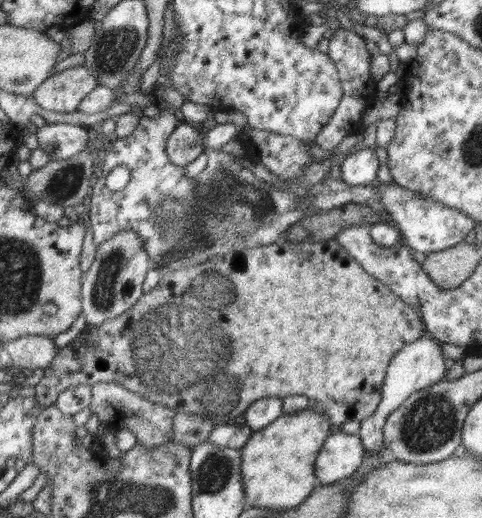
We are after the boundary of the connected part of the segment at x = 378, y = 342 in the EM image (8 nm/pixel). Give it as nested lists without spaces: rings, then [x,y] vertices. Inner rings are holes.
[[[280,238],[278,242],[270,245],[262,245],[254,248],[240,248],[238,250],[232,250],[227,254],[218,254],[212,256],[212,258],[208,258],[206,262],[194,265],[192,267],[186,267],[185,269],[174,270],[166,275],[162,275],[160,282],[158,285],[152,290],[148,292],[148,294],[143,294],[143,296],[131,306],[126,312],[122,315],[118,316],[118,318],[111,319],[110,321],[104,322],[102,327],[90,327],[87,325],[85,330],[80,333],[74,341],[72,341],[68,346],[62,348],[56,357],[52,359],[52,362],[48,367],[45,368],[45,376],[42,377],[39,384],[35,386],[35,396],[38,404],[44,407],[52,406],[55,404],[58,396],[66,389],[70,389],[71,387],[76,387],[79,385],[87,385],[94,386],[96,382],[115,382],[119,386],[126,388],[126,390],[134,392],[136,394],[140,394],[145,401],[150,401],[156,403],[157,405],[164,405],[168,408],[174,410],[175,413],[186,413],[186,414],[197,414],[207,418],[208,420],[214,421],[217,425],[222,424],[222,422],[232,422],[236,416],[240,416],[243,412],[254,402],[258,400],[262,400],[264,398],[272,398],[278,397],[280,399],[286,398],[292,395],[302,395],[306,396],[309,399],[317,400],[318,409],[322,410],[322,412],[326,413],[326,416],[329,418],[329,421],[334,426],[341,426],[344,422],[348,422],[354,420],[354,422],[361,422],[367,416],[370,416],[375,412],[376,408],[378,408],[378,403],[382,398],[382,388],[385,382],[385,371],[388,368],[388,363],[390,359],[404,346],[408,343],[414,342],[417,338],[420,338],[426,335],[425,329],[423,328],[423,322],[421,320],[420,313],[416,313],[416,310],[412,305],[409,305],[407,302],[404,302],[398,295],[393,294],[392,290],[388,289],[388,286],[384,286],[380,280],[376,280],[376,278],[370,276],[364,272],[364,270],[360,267],[360,264],[352,258],[352,255],[348,254],[346,250],[343,250],[343,246],[336,240],[323,240],[322,242],[294,242],[290,240],[286,240],[284,238]]]

